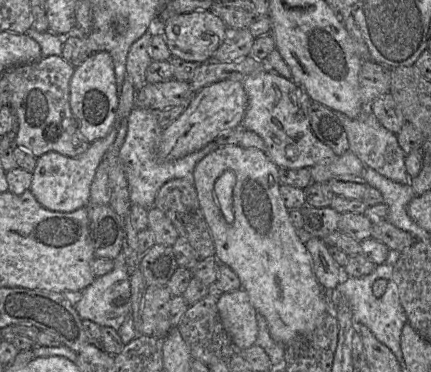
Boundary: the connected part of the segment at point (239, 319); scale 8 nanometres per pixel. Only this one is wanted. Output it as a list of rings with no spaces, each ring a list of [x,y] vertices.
[[[243,289],[223,293],[217,300],[221,322],[237,351],[248,349],[258,337],[257,311]]]

